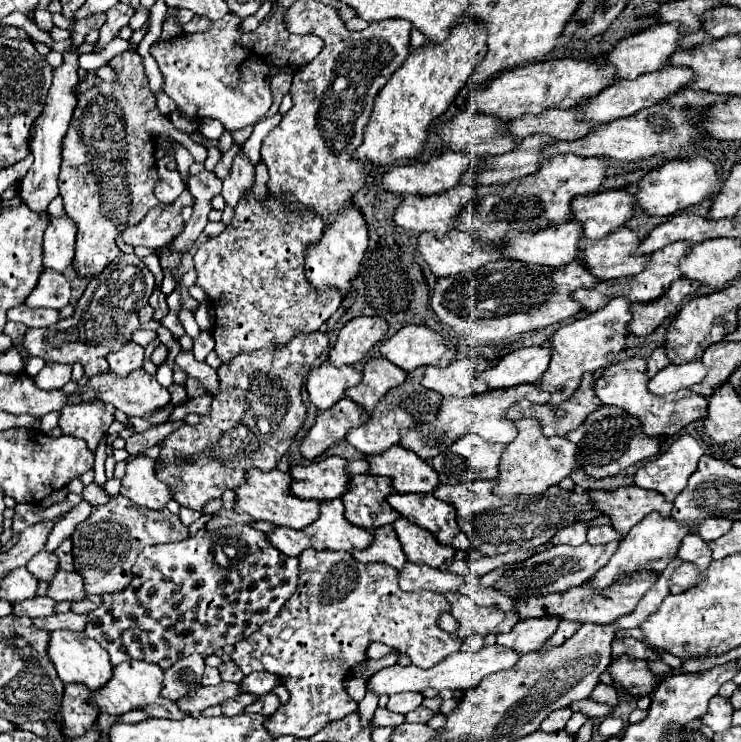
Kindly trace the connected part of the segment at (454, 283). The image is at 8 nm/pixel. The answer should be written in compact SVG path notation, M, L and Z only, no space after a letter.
M495 260L493 264L481 266L475 274L437 278L431 308L439 322L451 326L461 340L493 342L521 332L539 330L575 316L581 312L581 306L571 298L571 292L579 286L595 286L597 282L599 280L585 272L577 260L557 270L511 260Z

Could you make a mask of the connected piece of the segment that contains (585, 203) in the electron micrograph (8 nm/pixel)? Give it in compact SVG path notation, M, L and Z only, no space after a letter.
M605 190L577 196L573 200L573 220L583 226L585 238L601 240L633 216L635 196L627 190Z

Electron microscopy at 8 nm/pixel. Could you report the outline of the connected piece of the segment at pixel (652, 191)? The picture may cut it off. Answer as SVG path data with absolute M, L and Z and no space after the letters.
M705 158L671 160L645 174L637 184L637 202L649 216L671 216L683 208L701 204L719 184L719 174Z

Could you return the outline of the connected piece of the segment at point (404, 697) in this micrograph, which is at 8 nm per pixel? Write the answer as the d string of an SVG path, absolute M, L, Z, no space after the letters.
M401 692L401 694L393 694L389 698L387 708L397 714L407 714L407 712L415 710L421 702L423 702L423 696L419 692Z

